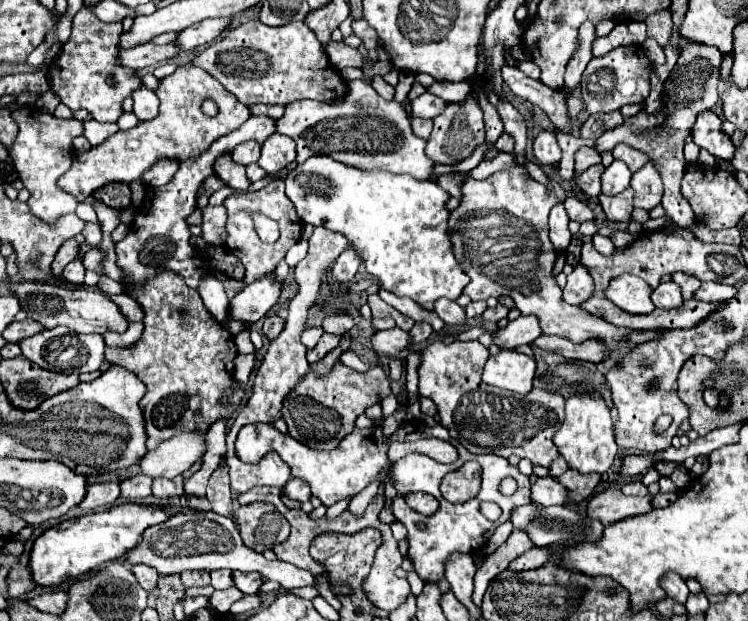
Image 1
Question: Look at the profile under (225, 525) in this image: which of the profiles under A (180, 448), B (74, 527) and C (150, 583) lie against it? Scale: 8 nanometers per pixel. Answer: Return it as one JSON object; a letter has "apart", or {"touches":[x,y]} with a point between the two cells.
{"A":"apart","B":{"touches":[145,530]},"C":{"touches":[148,566]}}

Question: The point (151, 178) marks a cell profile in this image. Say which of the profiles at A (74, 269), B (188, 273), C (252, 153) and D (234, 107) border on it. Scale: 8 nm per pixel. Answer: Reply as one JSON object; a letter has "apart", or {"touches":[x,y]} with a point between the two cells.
{"A":"apart","B":{"touches":[167,182]},"C":"apart","D":{"touches":[155,162]}}

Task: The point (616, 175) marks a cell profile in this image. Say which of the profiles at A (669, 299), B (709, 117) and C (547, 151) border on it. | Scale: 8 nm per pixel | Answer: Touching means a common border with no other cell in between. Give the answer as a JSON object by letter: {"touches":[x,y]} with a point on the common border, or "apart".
{"A":"apart","B":"apart","C":"apart"}

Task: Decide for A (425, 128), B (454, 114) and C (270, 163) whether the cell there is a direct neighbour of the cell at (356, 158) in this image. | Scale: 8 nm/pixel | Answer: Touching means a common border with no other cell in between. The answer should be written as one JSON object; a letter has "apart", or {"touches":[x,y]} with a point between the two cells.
{"A":{"touches":[414,132]},"B":{"touches":[426,152]},"C":{"touches":[292,140]}}

